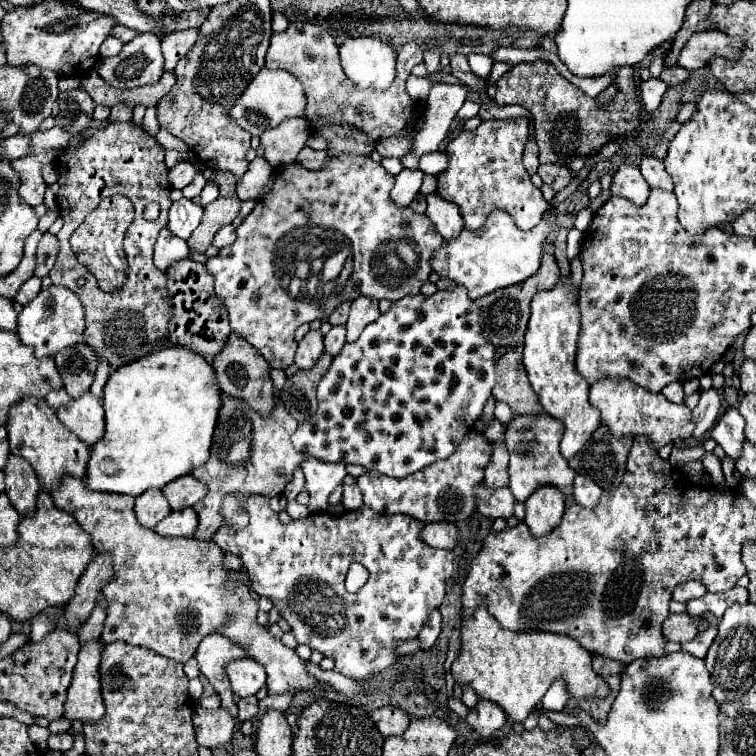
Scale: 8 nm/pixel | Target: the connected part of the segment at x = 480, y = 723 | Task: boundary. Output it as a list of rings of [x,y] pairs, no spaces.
[[[479,701],[473,709],[469,709],[467,723],[481,735],[491,737],[495,731],[499,731],[505,725],[507,717],[497,709],[497,705],[489,705],[489,701]]]

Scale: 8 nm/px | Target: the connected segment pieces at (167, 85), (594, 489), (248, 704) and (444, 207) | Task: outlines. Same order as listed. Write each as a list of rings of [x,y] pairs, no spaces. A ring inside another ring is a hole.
[[[163,73],[161,81],[153,83],[153,85],[145,85],[145,87],[137,87],[137,89],[129,89],[129,91],[121,91],[123,93],[123,99],[125,103],[129,103],[131,107],[135,105],[157,105],[161,101],[161,97],[165,97],[173,85],[175,85],[177,77],[175,73]]]
[[[575,475],[575,483],[573,483],[573,499],[583,505],[583,507],[595,507],[601,495],[601,487],[593,481],[589,481],[589,477],[581,477]]]
[[[251,695],[251,697],[243,697],[237,701],[237,707],[239,707],[239,721],[251,721],[257,717],[259,713],[259,705],[257,705],[257,697]]]
[[[437,193],[425,195],[427,201],[427,211],[425,215],[431,219],[431,223],[437,227],[443,239],[453,239],[461,233],[463,221],[457,205],[445,201],[443,197],[437,197]]]

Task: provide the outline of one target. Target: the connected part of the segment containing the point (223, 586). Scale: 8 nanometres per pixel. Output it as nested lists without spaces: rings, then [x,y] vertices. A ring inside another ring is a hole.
[[[65,475],[49,493],[57,509],[71,513],[91,535],[95,555],[107,553],[113,559],[115,577],[101,589],[107,603],[107,619],[101,633],[105,643],[125,641],[185,663],[195,655],[203,637],[223,633],[237,647],[245,649],[249,659],[265,667],[269,695],[285,693],[287,689],[305,691],[315,685],[315,679],[305,671],[305,661],[257,623],[259,605],[249,587],[239,583],[233,591],[229,589],[227,583],[233,571],[223,565],[225,553],[217,543],[193,537],[161,537],[139,525],[133,513],[133,497],[89,491],[77,477]]]

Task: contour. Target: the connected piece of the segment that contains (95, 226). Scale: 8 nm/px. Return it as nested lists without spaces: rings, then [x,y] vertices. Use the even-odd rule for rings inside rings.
[[[113,195],[99,203],[99,207],[87,215],[79,229],[71,235],[71,249],[77,259],[99,279],[103,291],[117,291],[127,277],[127,261],[123,253],[123,237],[133,221],[133,203],[127,197]]]

